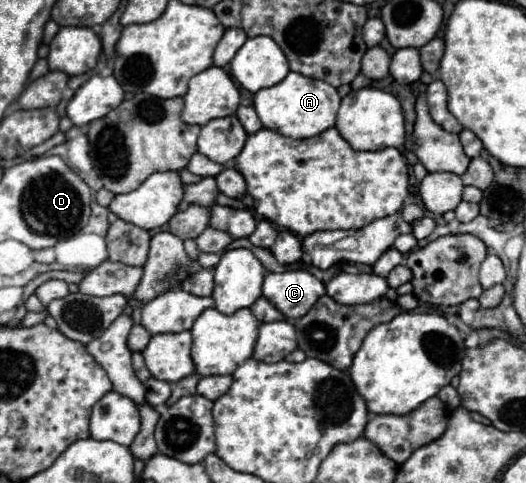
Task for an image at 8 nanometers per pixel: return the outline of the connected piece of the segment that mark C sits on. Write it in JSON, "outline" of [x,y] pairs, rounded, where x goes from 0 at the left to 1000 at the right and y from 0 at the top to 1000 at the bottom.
{"outline":[[[582,559],[506,567],[498,613],[544,658],[574,658],[620,609],[616,588]]]}

